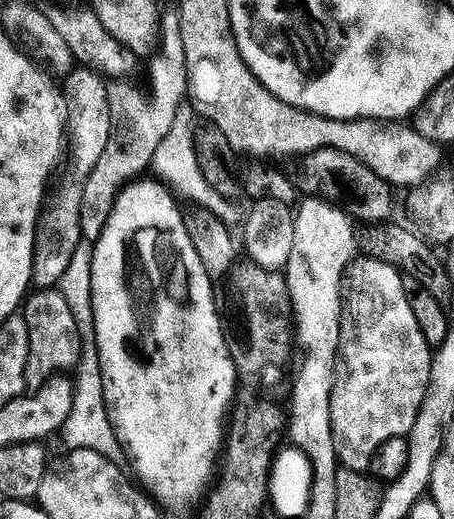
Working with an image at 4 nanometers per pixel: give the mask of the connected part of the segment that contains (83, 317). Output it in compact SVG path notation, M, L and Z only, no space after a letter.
M94 218L86 224L86 233L83 234L81 244L69 257L70 264L67 266L64 276L58 284L58 291L62 295L65 303L68 304L69 311L72 312L73 319L76 320L78 335L82 340L82 352L79 354L78 364L74 369L74 400L70 414L61 429L61 435L70 436L74 432L76 424L76 438L78 441L72 444L75 450L95 451L106 457L113 457L114 452L118 452L120 443L116 437L111 418L107 414L106 400L100 388L100 374L98 374L98 358L96 358L96 348L92 346L94 342L94 330L92 330L92 264L94 263L95 244L103 232L106 223L102 218Z

